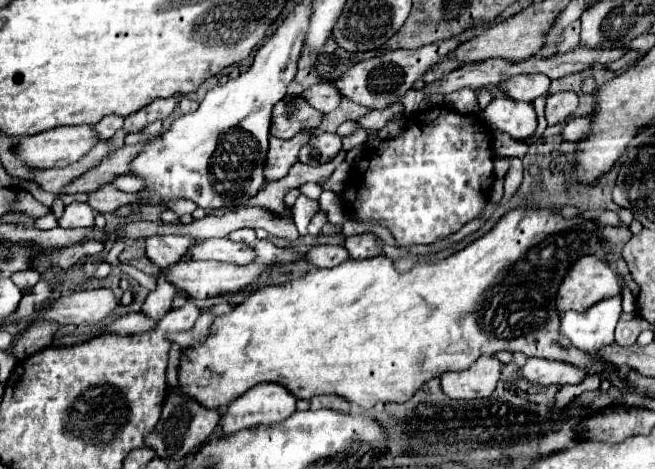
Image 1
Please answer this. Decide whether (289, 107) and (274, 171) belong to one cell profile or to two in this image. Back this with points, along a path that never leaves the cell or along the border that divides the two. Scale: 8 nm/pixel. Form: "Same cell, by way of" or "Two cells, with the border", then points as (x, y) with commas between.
Two cells, with the border (270, 136), (275, 136), (287, 140), (296, 137), (297, 133), (301, 133), (301, 131), (304, 130), (314, 130), (316, 132)

